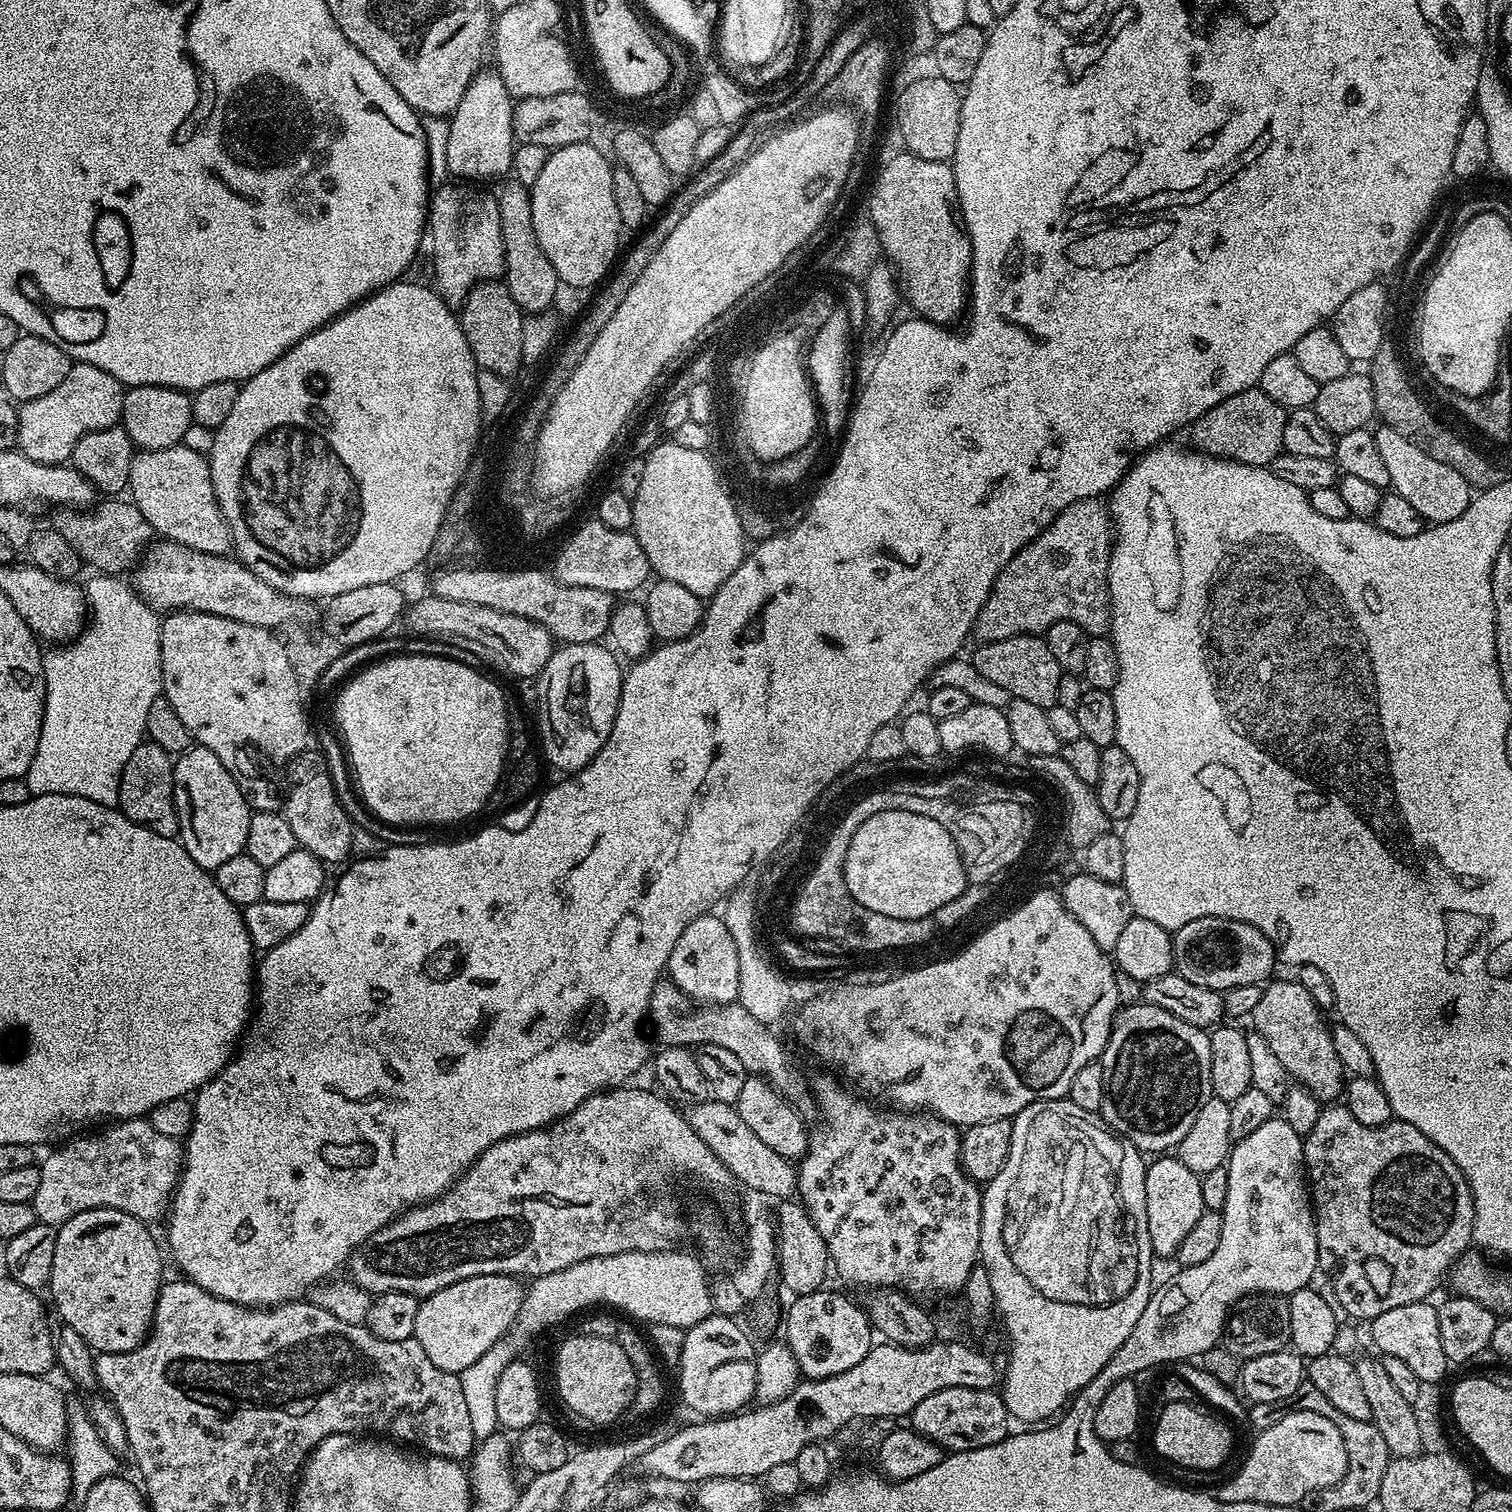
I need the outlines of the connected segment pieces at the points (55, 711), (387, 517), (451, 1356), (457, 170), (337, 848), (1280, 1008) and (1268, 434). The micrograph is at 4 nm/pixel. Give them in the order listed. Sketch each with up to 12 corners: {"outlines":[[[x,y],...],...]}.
{"outlines":[[[116,574],[43,653],[33,796],[120,803],[164,690],[161,617]],[[397,282],[243,381],[240,563],[324,602],[425,563],[470,342]],[[486,1274],[423,1297],[414,1338],[458,1374],[501,1343],[526,1288]],[[476,74],[448,122],[453,177],[511,171],[514,98]],[[301,755],[282,811],[299,847],[343,865],[354,825],[327,756]],[[1295,979],[1275,980],[1251,1027],[1320,1102],[1344,1091],[1322,1009]],[[1260,387],[1190,425],[1191,447],[1255,468],[1284,451],[1289,409]]]}

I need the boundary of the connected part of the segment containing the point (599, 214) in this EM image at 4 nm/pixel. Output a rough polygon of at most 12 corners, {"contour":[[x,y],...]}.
{"contour":[[592,142],[549,151],[530,186],[557,281],[618,260],[614,169]]}

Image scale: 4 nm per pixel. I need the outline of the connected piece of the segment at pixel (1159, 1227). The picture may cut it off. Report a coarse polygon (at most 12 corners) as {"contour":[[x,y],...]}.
{"contour":[[1175,1155],[1145,1167],[1146,1226],[1175,1257],[1206,1211],[1200,1177]]}

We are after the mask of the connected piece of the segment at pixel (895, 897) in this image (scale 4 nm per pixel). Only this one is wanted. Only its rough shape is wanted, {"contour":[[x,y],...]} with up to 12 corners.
{"contour":[[866,818],[846,890],[890,918],[931,917],[966,869],[934,818]]}

